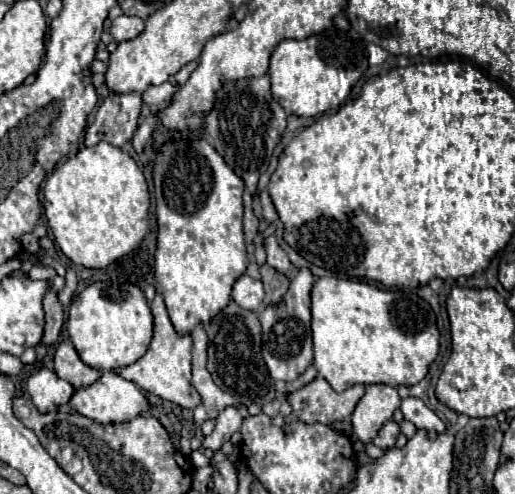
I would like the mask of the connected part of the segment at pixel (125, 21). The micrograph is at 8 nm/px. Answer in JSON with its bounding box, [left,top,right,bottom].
[111,16,145,42]

